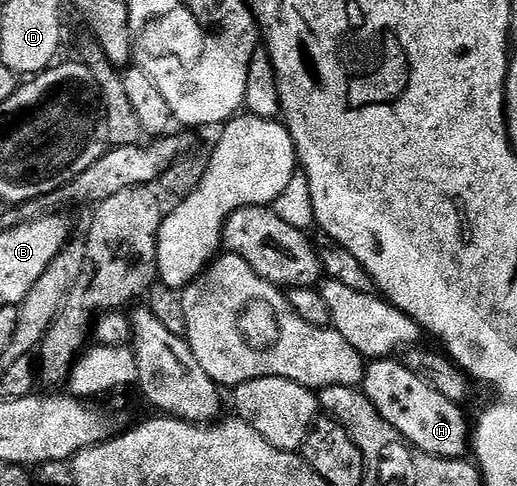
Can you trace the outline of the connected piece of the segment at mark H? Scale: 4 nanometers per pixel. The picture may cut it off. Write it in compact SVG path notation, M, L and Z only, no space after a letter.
M399 359L371 361L364 370L362 390L366 398L374 402L374 410L378 410L390 426L394 426L412 445L426 454L459 460L469 451L470 420L464 417L465 409L438 394L430 382L422 382L422 378L410 374Z

